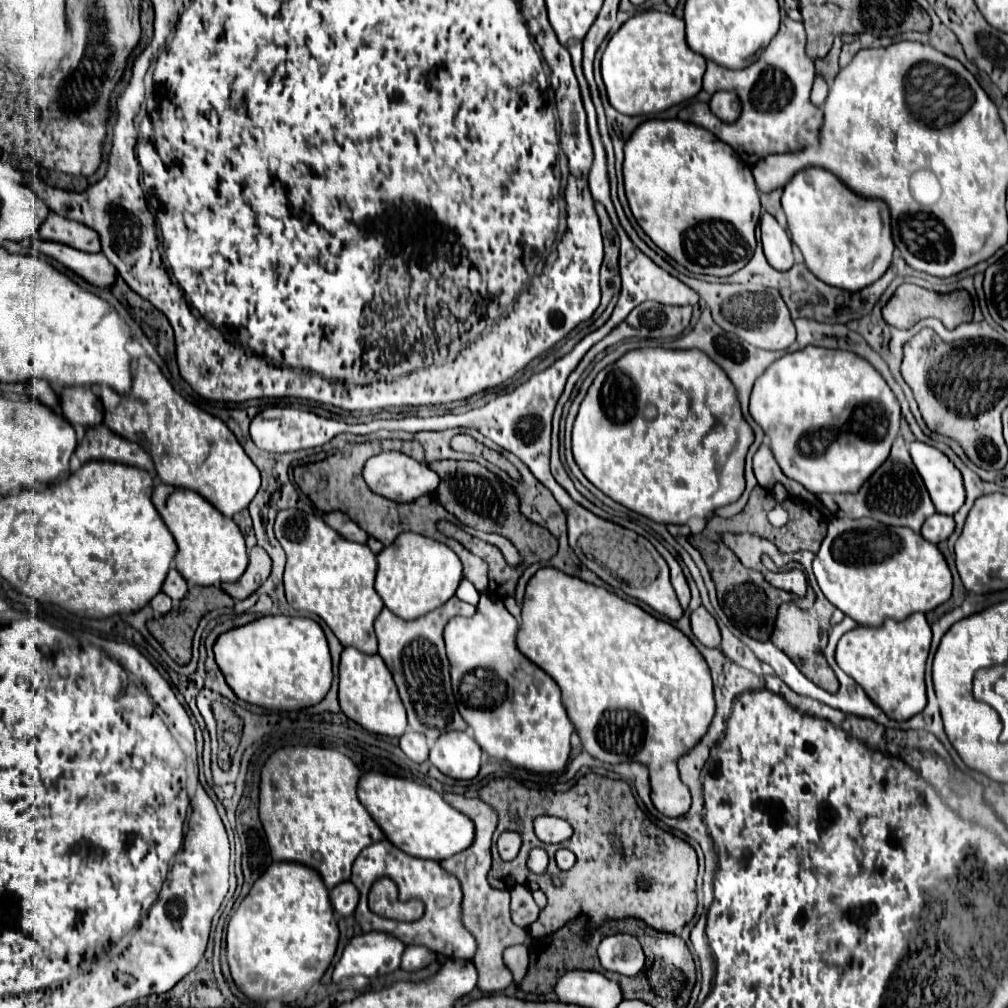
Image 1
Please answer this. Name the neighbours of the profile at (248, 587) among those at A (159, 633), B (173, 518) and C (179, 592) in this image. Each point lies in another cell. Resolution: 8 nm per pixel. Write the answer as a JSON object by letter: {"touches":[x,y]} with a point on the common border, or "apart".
{"A":{"touches":[226,593]},"B":{"touches":[242,573]},"C":"apart"}

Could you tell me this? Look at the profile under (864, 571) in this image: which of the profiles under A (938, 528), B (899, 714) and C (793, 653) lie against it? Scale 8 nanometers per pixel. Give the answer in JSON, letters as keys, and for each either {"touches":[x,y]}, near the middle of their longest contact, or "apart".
{"A":{"touches":[926,539]},"B":{"touches":[893,619]},"C":{"touches":[822,592]}}

